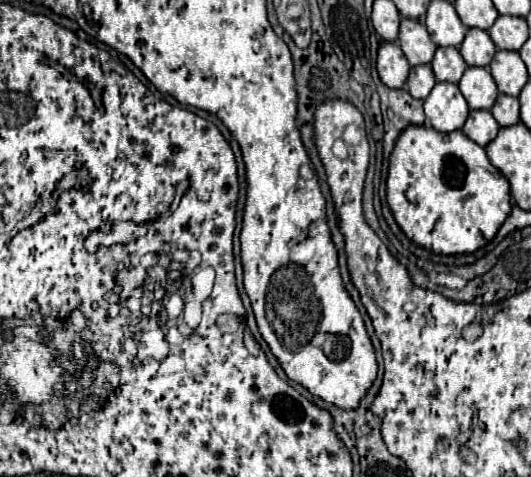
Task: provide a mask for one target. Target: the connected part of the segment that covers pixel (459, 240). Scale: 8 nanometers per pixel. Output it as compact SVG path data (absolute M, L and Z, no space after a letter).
M409 126L397 140L397 150L393 150L393 158L389 158L387 202L395 222L411 242L443 256L473 254L483 248L497 236L513 208L509 182L489 162L485 148L469 140L461 130L441 134L431 126Z

